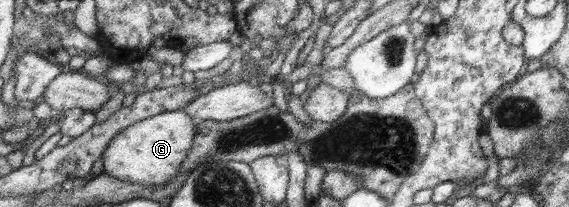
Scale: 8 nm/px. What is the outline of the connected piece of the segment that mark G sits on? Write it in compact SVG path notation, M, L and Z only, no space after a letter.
M183 109L162 112L138 121L117 133L105 147L102 156L104 173L120 181L139 185L165 185L174 174L182 170L182 162L193 147L197 121Z

